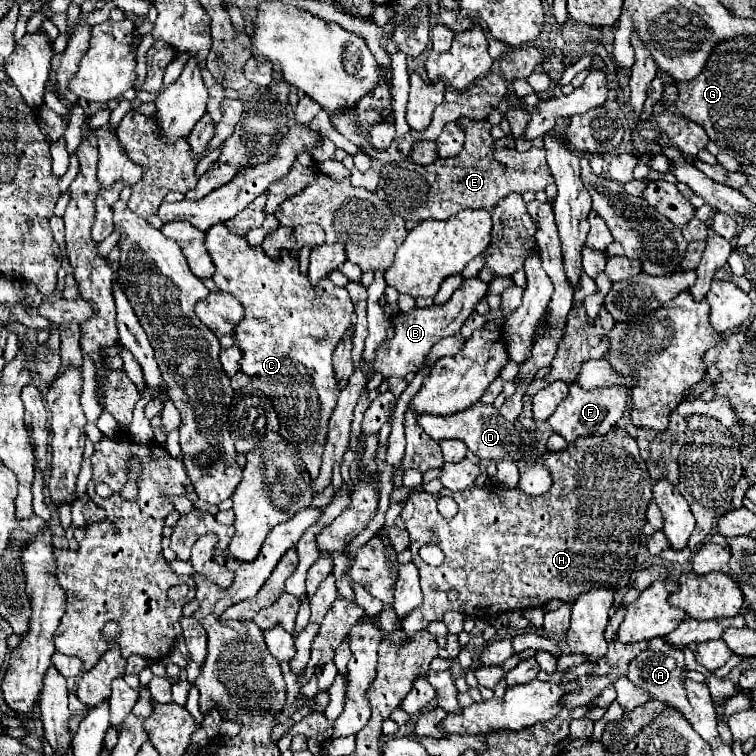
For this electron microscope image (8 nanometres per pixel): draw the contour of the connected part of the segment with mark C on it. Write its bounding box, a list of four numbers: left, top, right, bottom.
[205,222,353,481]

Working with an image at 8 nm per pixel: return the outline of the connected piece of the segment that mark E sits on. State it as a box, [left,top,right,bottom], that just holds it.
[375,118,551,222]

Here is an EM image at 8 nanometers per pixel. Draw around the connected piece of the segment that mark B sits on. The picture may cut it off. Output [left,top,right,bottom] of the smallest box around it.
[373,278,487,378]

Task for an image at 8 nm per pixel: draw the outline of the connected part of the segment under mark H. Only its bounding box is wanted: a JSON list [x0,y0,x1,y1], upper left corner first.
[401,428,653,636]

